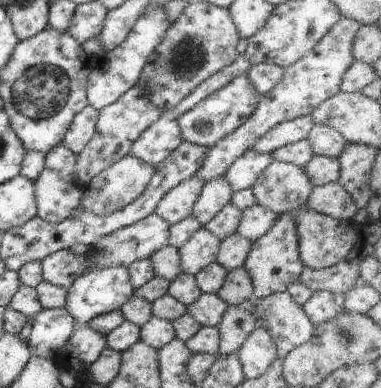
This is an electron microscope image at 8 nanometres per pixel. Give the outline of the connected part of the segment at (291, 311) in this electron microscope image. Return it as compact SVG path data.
M288 292L273 293L268 297L252 298L256 317L270 331L277 357L281 360L294 348L312 337L314 325L302 307L290 299Z

